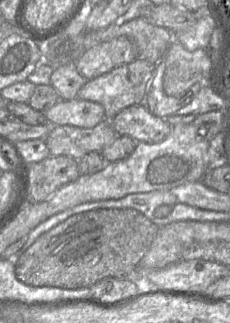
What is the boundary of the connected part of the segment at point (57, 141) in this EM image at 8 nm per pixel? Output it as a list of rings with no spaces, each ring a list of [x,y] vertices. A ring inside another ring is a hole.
[[[104,119],[92,128],[53,126],[45,142],[51,156],[65,155],[80,160],[89,152],[101,152],[116,139],[116,136],[111,121]]]

